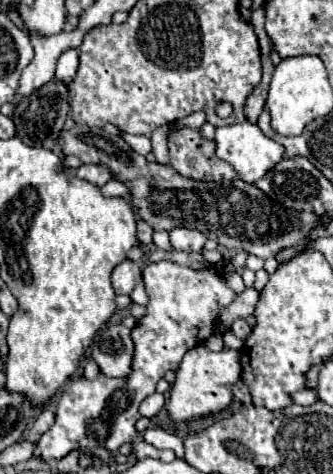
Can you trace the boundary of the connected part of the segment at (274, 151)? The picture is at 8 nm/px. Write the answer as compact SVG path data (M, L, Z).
M243 120L243 122L237 122L237 124L231 124L231 126L225 126L225 128L217 128L215 132L215 144L217 144L217 156L225 162L229 162L237 174L241 176L241 180L253 184L257 182L259 178L263 178L285 154L283 146L277 144L275 140L267 138L261 128L249 120Z

